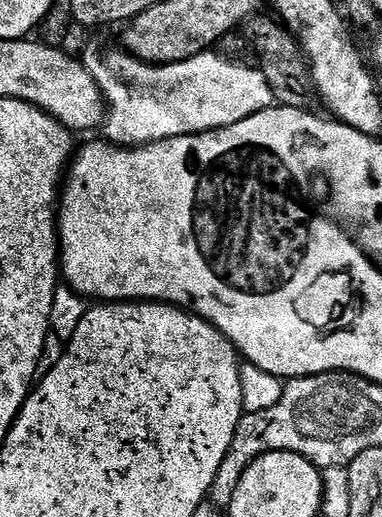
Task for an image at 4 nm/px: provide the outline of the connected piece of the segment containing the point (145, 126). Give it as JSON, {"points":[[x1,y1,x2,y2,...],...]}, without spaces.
{"points":[[90,49,82,55,82,62,104,94,107,111,102,131,108,134,105,135,107,142,118,147,145,147,148,143,160,143,164,139,217,131,238,121,246,121,246,117,264,111,274,103,272,86,268,84,263,70,225,59,219,53,205,53,177,63,143,63,123,49]]}

